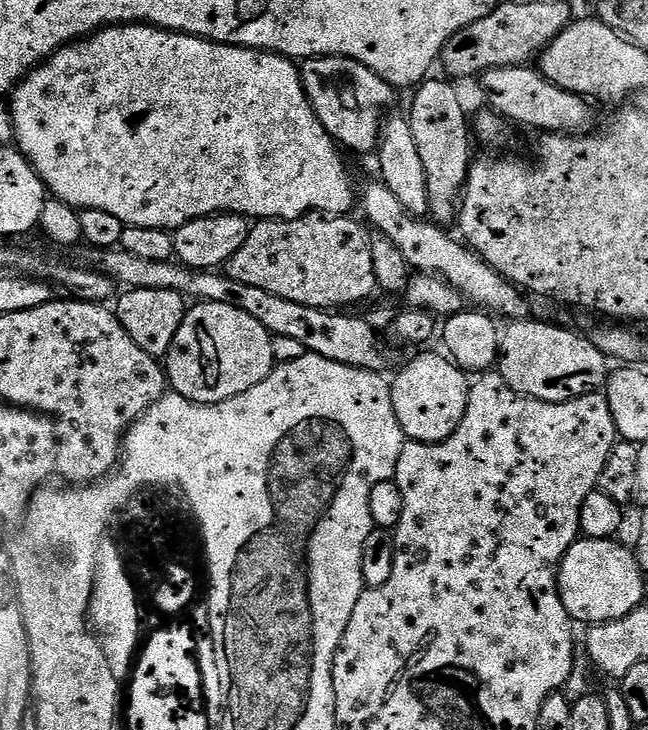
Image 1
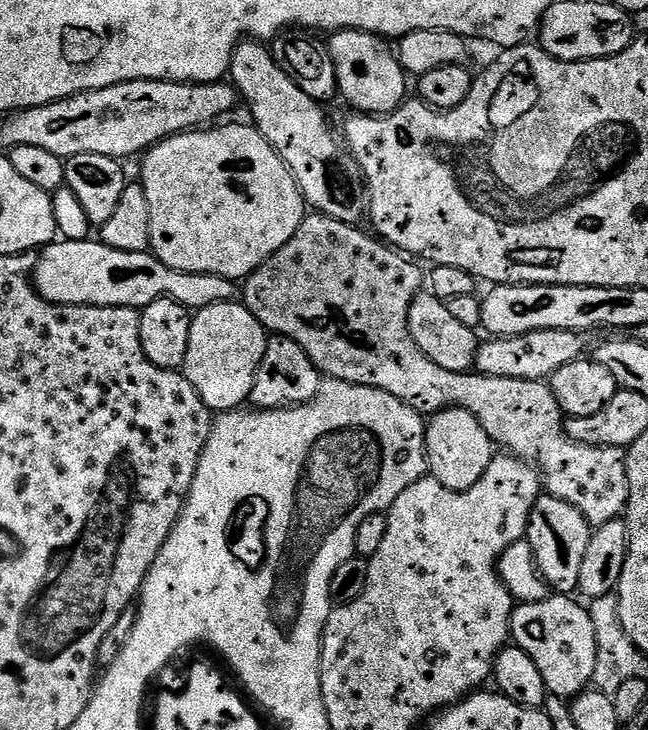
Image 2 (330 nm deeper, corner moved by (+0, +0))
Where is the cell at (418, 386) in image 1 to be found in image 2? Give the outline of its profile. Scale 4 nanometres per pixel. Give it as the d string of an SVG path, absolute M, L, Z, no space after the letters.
M447 408L427 421L424 455L428 457L427 471L431 479L442 482L446 490L465 492L486 474L486 466L490 466L494 455L494 445L474 414L461 408Z

